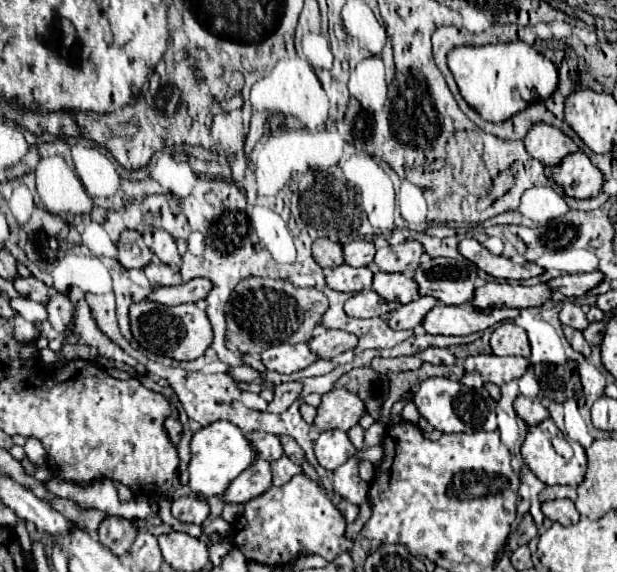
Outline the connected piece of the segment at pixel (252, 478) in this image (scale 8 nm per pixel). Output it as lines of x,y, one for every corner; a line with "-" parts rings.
257,458
245,472
241,472
241,476
237,476
237,480
233,480
233,484
229,484
225,490
225,502
243,504
261,496
271,488
271,478
271,464

